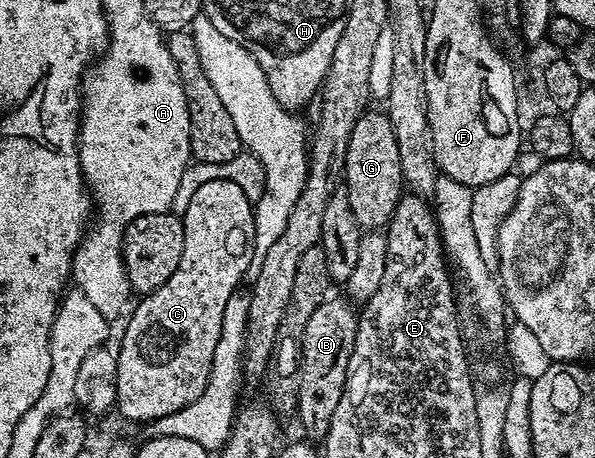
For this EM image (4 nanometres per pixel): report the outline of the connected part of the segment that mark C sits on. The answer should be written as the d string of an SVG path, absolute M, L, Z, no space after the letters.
M227 179L202 180L189 197L187 211L183 214L185 230L183 231L183 256L179 259L179 267L175 267L175 275L167 279L154 293L146 293L140 298L141 301L132 306L128 314L129 322L125 325L125 334L121 337L121 346L115 349L118 363L118 385L117 400L115 404L116 412L121 412L129 421L146 421L152 423L163 419L163 415L175 415L175 411L183 411L187 403L195 403L199 395L203 395L203 387L207 387L207 379L211 375L211 359L215 359L215 346L219 343L219 327L223 327L223 310L227 307L227 299L231 299L233 293L238 292L240 281L246 280L245 272L247 267L251 267L253 262L253 248L255 247L255 215L253 210L254 202L243 195L243 190L239 188L239 183L231 183Z

